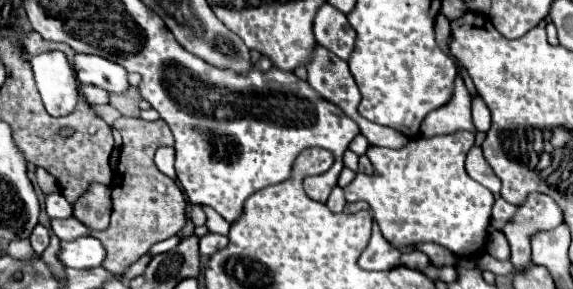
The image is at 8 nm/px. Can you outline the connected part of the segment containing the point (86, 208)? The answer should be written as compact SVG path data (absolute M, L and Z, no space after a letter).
M91 183L89 189L73 203L73 217L85 227L103 231L109 225L111 215L111 187Z

